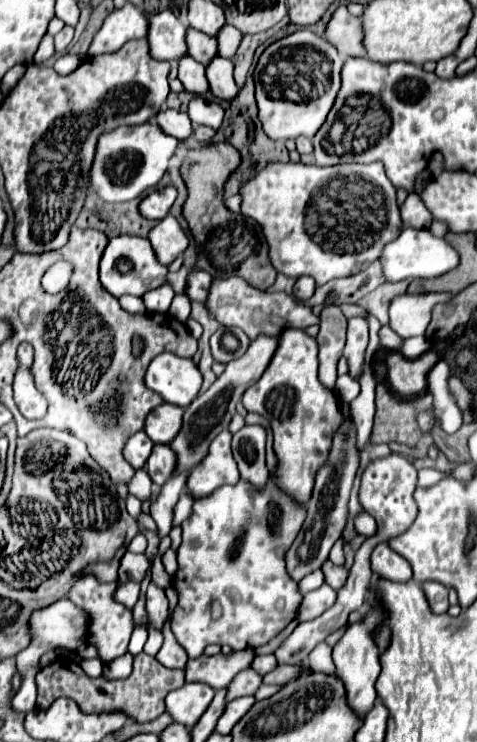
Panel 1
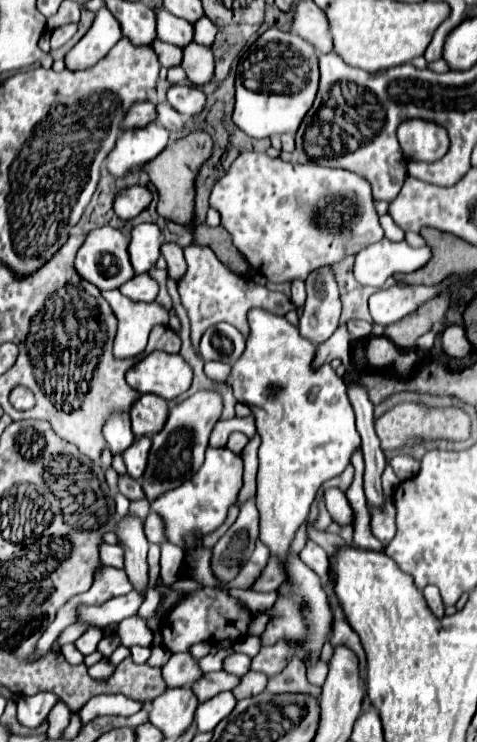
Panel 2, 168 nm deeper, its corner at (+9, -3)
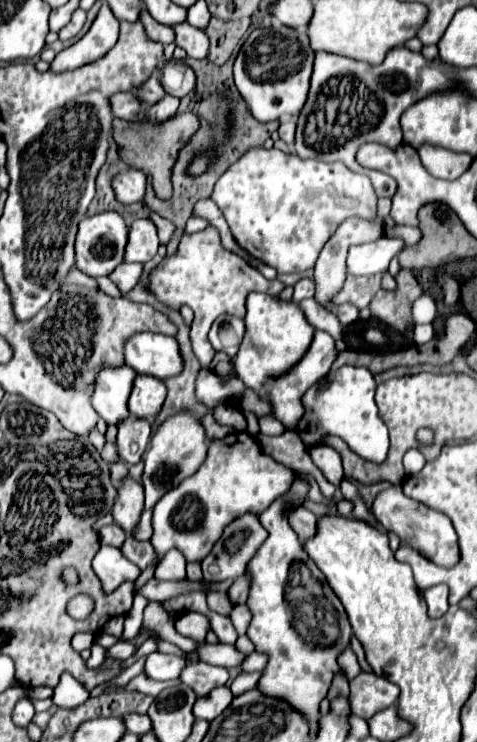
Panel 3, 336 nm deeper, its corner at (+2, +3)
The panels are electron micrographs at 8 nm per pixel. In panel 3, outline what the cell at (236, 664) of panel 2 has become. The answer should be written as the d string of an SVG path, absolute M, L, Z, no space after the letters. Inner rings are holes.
M200 642L198 648L196 648L196 654L198 654L200 662L208 662L208 664L214 664L214 666L224 666L224 668L240 666L240 662L244 660L242 652L238 652L232 644L222 644L222 642L216 642L216 644Z

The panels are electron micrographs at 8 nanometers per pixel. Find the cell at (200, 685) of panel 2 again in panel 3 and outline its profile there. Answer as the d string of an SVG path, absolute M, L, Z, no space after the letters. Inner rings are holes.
M194 662L194 664L184 666L184 670L180 672L180 680L186 686L190 686L196 692L196 696L206 696L214 688L226 684L228 670L220 666L204 664L204 662Z

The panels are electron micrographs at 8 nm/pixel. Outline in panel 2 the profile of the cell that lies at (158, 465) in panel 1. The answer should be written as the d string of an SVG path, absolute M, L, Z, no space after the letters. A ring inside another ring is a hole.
M143 436L137 438L135 444L123 452L123 460L127 464L127 472L131 478L141 478L141 474L145 472L149 450L151 450L151 438Z

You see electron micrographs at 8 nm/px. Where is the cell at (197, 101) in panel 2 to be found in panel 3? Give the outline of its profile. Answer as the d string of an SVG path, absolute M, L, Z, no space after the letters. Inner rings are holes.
M168 60L162 66L162 88L172 96L186 96L196 86L196 74L190 66L186 66L180 60Z

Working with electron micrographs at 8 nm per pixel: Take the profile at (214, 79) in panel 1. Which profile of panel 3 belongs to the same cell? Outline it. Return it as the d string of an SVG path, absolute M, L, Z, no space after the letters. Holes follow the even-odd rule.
M188 22L174 24L174 34L176 34L176 46L184 48L188 56L192 58L206 58L208 56L208 36L200 28L192 28Z

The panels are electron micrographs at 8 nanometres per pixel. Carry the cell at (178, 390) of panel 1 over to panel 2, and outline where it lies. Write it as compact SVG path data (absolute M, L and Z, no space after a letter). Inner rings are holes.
M153 352L127 372L127 384L141 394L157 394L167 402L185 394L191 386L193 370L179 354Z

